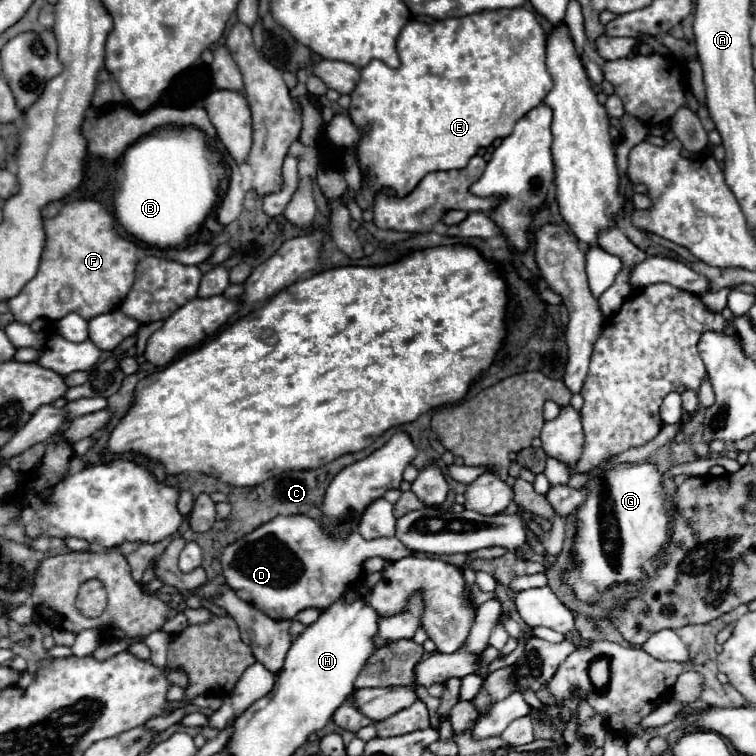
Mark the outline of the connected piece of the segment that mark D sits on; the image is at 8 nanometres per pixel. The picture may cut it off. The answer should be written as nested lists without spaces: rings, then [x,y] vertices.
[[[296,514],[296,516],[276,516],[270,522],[258,526],[250,534],[246,534],[242,540],[230,544],[222,552],[222,576],[226,578],[226,584],[236,592],[240,600],[246,604],[258,608],[266,616],[274,620],[290,620],[300,610],[306,608],[328,608],[332,602],[344,596],[362,576],[362,564],[372,558],[380,556],[386,560],[400,560],[404,556],[412,556],[414,550],[406,548],[398,538],[378,538],[378,540],[364,540],[358,532],[354,536],[348,536],[346,540],[334,540],[326,536],[326,530],[320,522]]]

